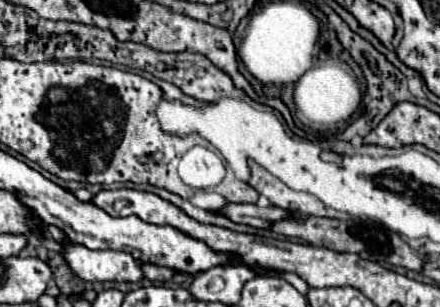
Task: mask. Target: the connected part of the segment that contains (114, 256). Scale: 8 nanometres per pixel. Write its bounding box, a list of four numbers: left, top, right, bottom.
[66,244,144,282]

